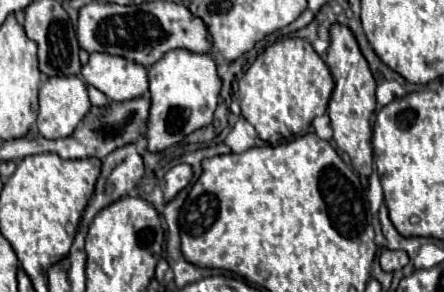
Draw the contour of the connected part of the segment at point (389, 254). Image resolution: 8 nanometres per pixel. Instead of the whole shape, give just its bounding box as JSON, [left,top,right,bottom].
[379,250,409,272]

